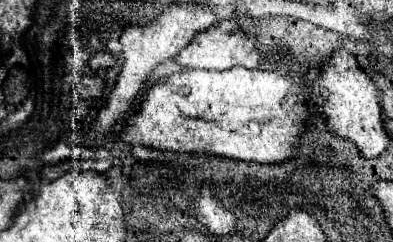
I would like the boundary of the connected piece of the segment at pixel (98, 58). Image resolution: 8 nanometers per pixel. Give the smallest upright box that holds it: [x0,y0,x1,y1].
[88,53,116,71]

